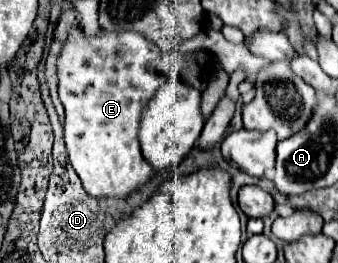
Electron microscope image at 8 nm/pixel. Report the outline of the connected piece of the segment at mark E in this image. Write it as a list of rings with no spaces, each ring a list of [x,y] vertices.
[[[71,26],[71,30],[67,32],[67,38],[57,58],[59,100],[65,106],[65,144],[69,152],[69,162],[79,174],[83,188],[95,198],[123,198],[137,190],[153,174],[151,166],[145,162],[139,150],[137,126],[145,102],[149,102],[155,90],[167,80],[165,72],[159,66],[159,58],[159,48],[133,30],[99,30],[95,36],[87,36],[81,26]]]

